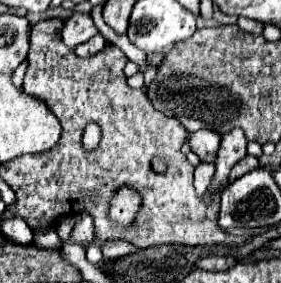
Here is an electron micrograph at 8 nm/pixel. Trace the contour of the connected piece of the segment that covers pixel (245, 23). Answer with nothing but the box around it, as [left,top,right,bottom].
[238,17,264,35]

